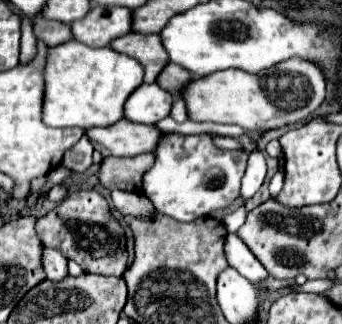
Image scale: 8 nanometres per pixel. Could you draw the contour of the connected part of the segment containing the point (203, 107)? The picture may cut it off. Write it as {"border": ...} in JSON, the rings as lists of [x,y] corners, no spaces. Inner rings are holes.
{"border":[[[292,58],[260,74],[248,74],[236,68],[220,70],[204,78],[196,78],[184,88],[184,102],[190,120],[236,124],[250,132],[272,132],[288,124],[296,124],[314,114],[326,98],[326,82],[322,70],[310,62]]]}

